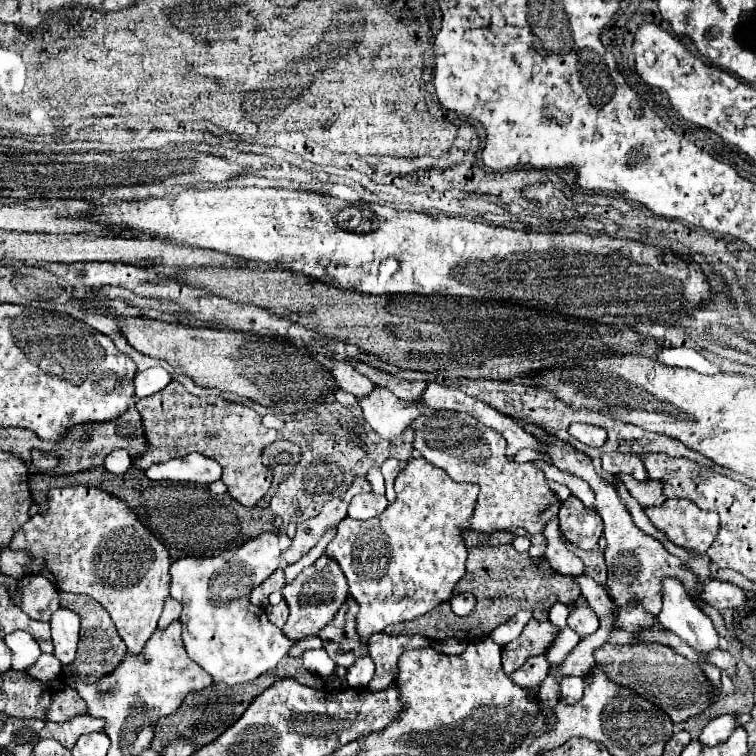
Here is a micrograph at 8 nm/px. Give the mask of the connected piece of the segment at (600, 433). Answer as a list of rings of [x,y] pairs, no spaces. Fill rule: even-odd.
[[[574,423],[570,427],[570,435],[590,447],[602,447],[606,443],[606,431],[594,425],[586,425],[586,423]]]

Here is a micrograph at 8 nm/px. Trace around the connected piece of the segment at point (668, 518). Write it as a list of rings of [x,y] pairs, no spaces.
[[[668,499],[660,507],[646,507],[644,511],[674,545],[700,555],[706,553],[718,535],[718,515],[702,511],[686,499]]]

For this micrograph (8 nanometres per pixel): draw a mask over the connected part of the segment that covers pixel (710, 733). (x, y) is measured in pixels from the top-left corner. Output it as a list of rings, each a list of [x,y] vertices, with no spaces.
[[[736,715],[716,717],[716,719],[712,719],[712,721],[702,729],[700,741],[702,741],[704,745],[710,745],[710,747],[720,745],[720,743],[724,743],[724,741],[732,735],[732,731],[734,731],[736,727],[738,727]]]

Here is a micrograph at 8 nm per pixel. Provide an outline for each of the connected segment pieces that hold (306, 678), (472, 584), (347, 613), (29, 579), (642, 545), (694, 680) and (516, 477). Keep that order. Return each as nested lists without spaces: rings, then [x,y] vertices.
[[[284,657],[274,671],[268,671],[264,673],[260,679],[254,679],[252,683],[246,683],[246,685],[240,685],[240,687],[228,687],[226,683],[214,683],[212,687],[206,687],[204,691],[194,691],[194,693],[188,693],[188,697],[182,701],[182,705],[178,707],[178,711],[174,711],[172,715],[160,719],[156,723],[156,729],[154,729],[154,741],[152,741],[152,749],[154,751],[160,751],[160,747],[164,747],[164,743],[170,743],[172,739],[176,739],[176,735],[192,735],[192,739],[196,739],[196,747],[204,747],[208,743],[212,743],[218,735],[222,735],[246,709],[248,705],[264,691],[268,689],[274,681],[278,679],[286,679],[286,677],[292,677],[296,679],[298,683],[302,685],[308,685],[308,687],[314,687],[314,689],[320,689],[324,687],[322,685],[322,679],[314,673],[310,673],[304,663],[302,663],[302,657]]]
[[[500,545],[500,547],[472,547],[472,549],[468,549],[468,561],[466,561],[466,575],[456,583],[456,587],[454,587],[454,593],[462,593],[462,591],[470,591],[470,593],[474,593],[474,597],[476,597],[476,607],[474,607],[474,611],[468,615],[468,617],[462,617],[462,619],[466,619],[464,623],[458,623],[458,627],[450,621],[450,617],[452,615],[444,615],[444,617],[448,617],[448,619],[440,619],[438,623],[434,623],[434,625],[442,625],[442,629],[440,627],[434,627],[434,629],[420,629],[418,633],[420,635],[424,635],[424,637],[428,637],[428,639],[436,639],[436,641],[440,641],[440,639],[446,639],[446,637],[458,637],[458,639],[474,639],[474,637],[482,637],[482,635],[490,635],[498,625],[502,625],[508,617],[512,617],[512,615],[516,615],[516,611],[520,611],[520,609],[530,609],[530,611],[534,611],[534,609],[538,609],[542,603],[546,605],[546,609],[550,609],[554,603],[574,603],[576,599],[578,599],[578,595],[580,595],[580,585],[576,583],[576,579],[574,577],[564,577],[564,575],[560,575],[560,573],[556,573],[550,565],[548,565],[548,561],[546,559],[534,559],[534,557],[530,557],[528,553],[518,553],[512,545]]]
[[[348,597],[336,613],[336,619],[332,619],[332,623],[318,635],[326,653],[342,667],[350,667],[356,659],[368,655],[368,645],[356,633],[358,609],[358,603]]]
[[[26,575],[20,579],[16,591],[16,605],[36,621],[48,621],[60,607],[60,595],[56,587],[42,575]]]
[[[548,435],[544,443],[548,443],[548,447],[552,447],[552,455],[544,455],[544,457],[548,457],[558,469],[574,473],[580,479],[584,479],[594,489],[594,493],[596,493],[596,511],[600,513],[600,517],[604,521],[604,537],[606,537],[604,559],[606,559],[606,567],[608,567],[606,591],[608,591],[610,599],[616,605],[622,605],[622,607],[624,605],[632,605],[632,603],[640,603],[652,617],[658,617],[658,613],[662,609],[662,579],[674,577],[674,579],[678,579],[684,585],[688,597],[712,619],[718,635],[724,637],[726,641],[734,641],[734,637],[730,637],[730,633],[724,627],[724,619],[722,619],[720,611],[716,611],[710,605],[704,605],[698,599],[700,593],[702,593],[702,581],[698,579],[698,575],[692,573],[678,557],[668,553],[658,539],[646,535],[642,529],[638,529],[634,525],[628,509],[620,503],[616,489],[612,485],[608,485],[602,477],[596,475],[592,463],[580,463],[576,449],[570,443],[556,445],[556,439],[552,439],[552,435]]]
[[[604,643],[602,647],[594,649],[596,663],[604,665],[610,679],[632,687],[634,691],[640,691],[640,695],[652,699],[674,723],[684,723],[686,719],[702,713],[710,707],[710,695],[708,695],[708,683],[704,683],[704,677],[700,675],[700,669],[696,663],[686,661],[684,657],[676,655],[670,647],[650,643],[650,645],[614,645]]]
[[[432,411],[420,415],[416,419],[416,435],[414,435],[414,449],[420,451],[424,459],[432,465],[444,469],[454,481],[458,483],[476,483],[480,485],[480,497],[476,503],[476,511],[472,515],[470,529],[480,533],[494,533],[494,531],[510,531],[510,529],[524,529],[530,535],[542,533],[546,523],[558,515],[562,501],[552,493],[546,483],[544,473],[532,463],[508,463],[504,455],[504,437],[490,427],[484,427],[480,421],[472,419],[464,413],[454,411]]]

